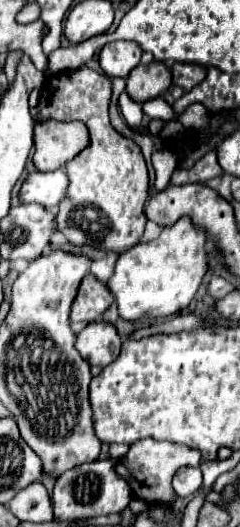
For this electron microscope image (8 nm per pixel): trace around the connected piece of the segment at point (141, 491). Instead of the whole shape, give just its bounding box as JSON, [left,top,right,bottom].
[117,440,201,504]

